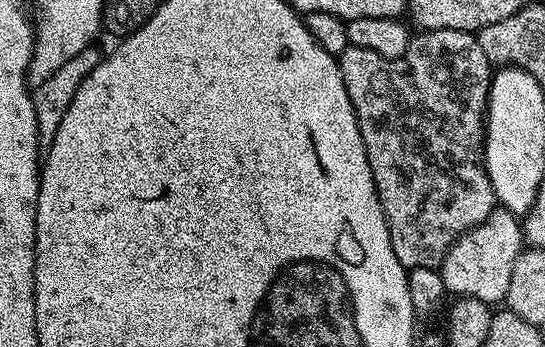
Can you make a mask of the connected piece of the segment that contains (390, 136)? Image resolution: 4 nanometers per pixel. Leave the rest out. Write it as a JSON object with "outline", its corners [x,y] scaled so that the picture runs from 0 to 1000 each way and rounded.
{"outline":[[[837,84],[761,98],[745,150],[725,170],[697,164],[683,141],[640,133],[618,173],[712,637],[719,729],[727,729],[734,764],[747,775],[809,772],[840,680],[879,654],[910,605],[903,522],[888,467],[892,294],[903,184],[888,159],[875,98]]]}

